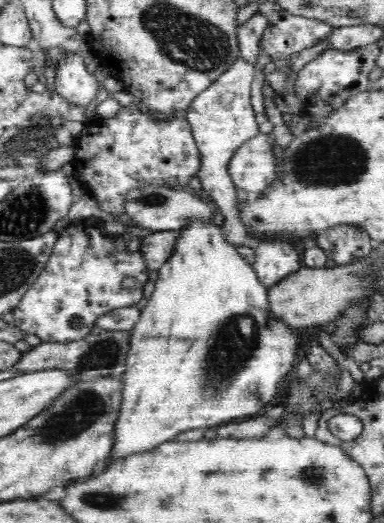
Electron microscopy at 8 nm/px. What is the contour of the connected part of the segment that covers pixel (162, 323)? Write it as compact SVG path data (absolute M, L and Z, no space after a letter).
M194 219L177 232L175 249L158 271L159 278L147 306L130 332L112 458L151 450L178 434L187 436L189 432L199 432L263 410L267 402L278 399L291 365L297 364L295 356L301 344L298 330L271 315L267 287L259 282L237 247L227 241L223 228L212 221Z

